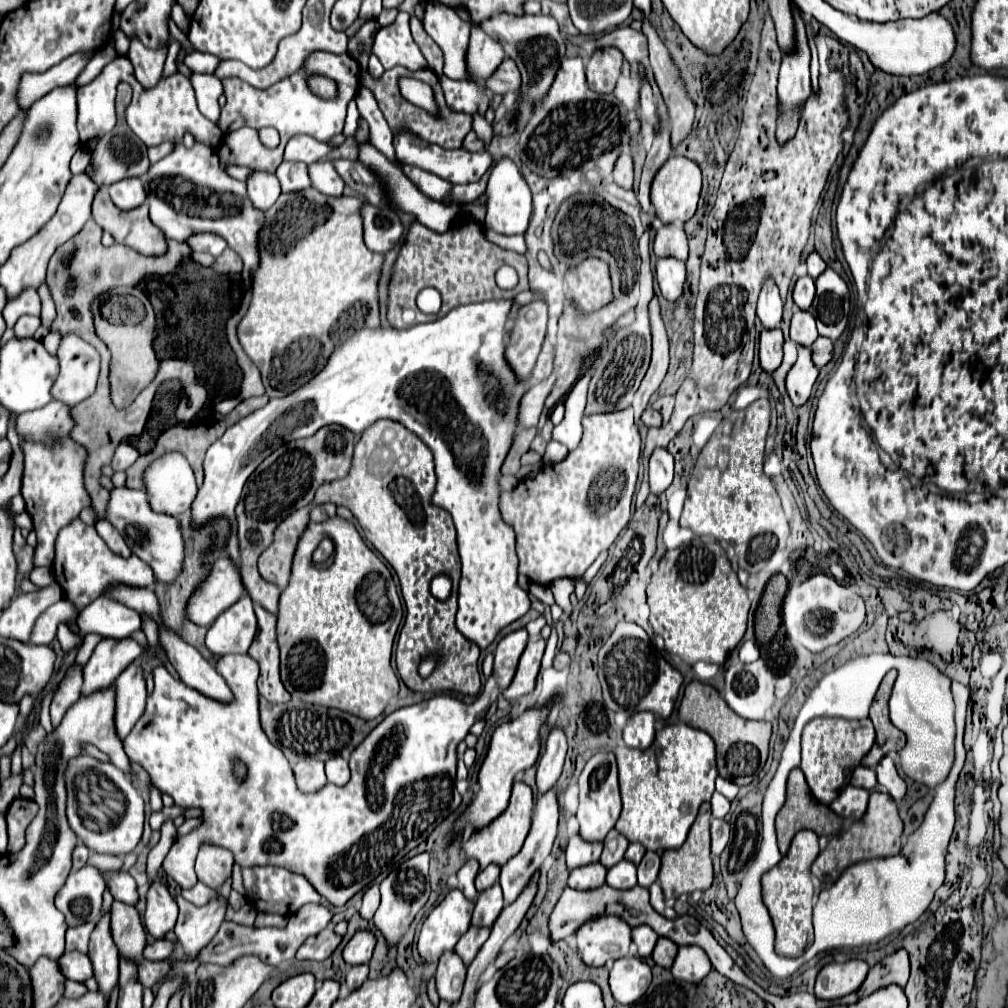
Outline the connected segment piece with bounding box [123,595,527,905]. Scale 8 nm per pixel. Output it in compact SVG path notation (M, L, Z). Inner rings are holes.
M243 595L237 603L233 603L227 611L223 611L223 613L217 617L217 621L209 627L207 637L205 637L207 649L209 649L211 653L223 655L219 657L215 668L226 680L232 693L235 693L235 701L233 701L233 703L221 705L221 703L217 703L217 701L209 701L209 699L203 697L201 693L189 689L187 685L181 685L181 681L175 679L175 677L171 677L165 667L155 667L155 669L151 671L155 687L153 687L153 693L151 693L151 697L149 697L147 709L145 709L143 717L137 721L137 725L133 727L133 731L127 735L127 741L123 741L123 749L125 749L127 757L129 757L129 761L139 763L139 765L149 773L151 781L153 781L163 793L167 793L167 795L171 795L171 797L175 799L175 805L185 807L185 809L193 809L193 807L199 807L199 809L201 809L201 819L203 819L201 825L195 827L195 829L193 829L191 833L187 833L185 837L179 837L179 839L173 843L171 851L167 853L167 857L165 857L165 861L163 861L163 871L165 871L171 879L175 879L181 889L189 889L189 887L193 887L193 885L198 882L197 875L193 870L193 865L195 865L199 847L201 847L201 845L221 845L221 847L229 849L229 851L235 855L235 861L237 861L239 867L257 867L257 865L277 865L277 867L285 867L285 869L289 869L289 871L293 871L293 873L305 875L305 879L311 881L311 885L315 887L315 891L317 891L321 897L325 897L331 905L345 905L357 891L361 891L363 887L367 887L379 873L387 873L387 871L397 869L397 867L401 865L401 859L403 859L411 849L415 849L419 843L423 843L423 841L427 839L427 835L447 817L447 813L451 813L451 811L455 811L455 809L459 807L461 795L455 791L457 745L467 737L471 725L473 725L475 721L479 721L481 717L485 717L489 705L497 699L497 695L505 689L505 685L511 683L511 679L513 679L513 675L515 675L515 669L517 669L517 663L519 663L519 657L521 657L521 653L523 653L523 649L525 649L525 645L527 645L527 631L525 631L525 629L513 631L513 633L505 635L505 637L499 641L497 651L495 651L493 675L491 675L491 679L487 681L485 691L483 691L471 705L465 705L461 699L457 699L457 697L453 697L453 695L435 695L435 697L431 697L431 699L427 699L427 701L421 701L421 703L415 703L415 705L401 707L401 709L393 711L393 713L387 715L387 717L365 737L365 741L351 753L351 781L349 781L347 785L343 785L343 787L325 785L323 789L319 789L319 791L315 791L315 793L303 793L303 791L297 789L297 785L295 785L295 775L293 775L293 769L291 769L287 757L283 755L283 751L281 751L279 747L275 747L275 745L267 739L265 731L261 729L261 723L259 723L259 693L257 693L257 685L255 685L255 679L257 679L257 675L259 675L259 665L257 665L249 655L225 655L225 653L247 653L247 649L249 649L249 645L251 645L251 641L253 641L253 637L255 637L255 631L257 631L257 619L255 619L255 613L253 613L253 603L249 601L249 597ZM235 761L239 761L239 763L243 763L243 765L247 767L245 781L243 781L243 779L237 779L237 775L235 775Z

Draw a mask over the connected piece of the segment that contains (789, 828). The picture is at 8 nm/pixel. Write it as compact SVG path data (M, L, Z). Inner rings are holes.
M793 769L789 773L789 779L787 779L787 801L785 805L781 807L781 811L777 813L777 839L779 839L779 851L785 855L789 845L791 845L791 839L795 837L797 831L801 829L811 829L815 831L817 835L835 835L839 829L841 829L841 819L825 805L821 805L809 791L809 785L805 781L805 775L801 769Z

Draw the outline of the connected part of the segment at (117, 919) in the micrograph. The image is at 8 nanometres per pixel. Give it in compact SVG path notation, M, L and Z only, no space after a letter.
M113 901L111 905L111 935L123 957L137 959L145 949L145 929L133 905Z

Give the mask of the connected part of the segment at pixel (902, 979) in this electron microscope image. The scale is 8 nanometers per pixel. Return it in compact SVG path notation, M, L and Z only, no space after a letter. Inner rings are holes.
M899 949L869 969L867 979L863 981L863 997L891 983L905 987L907 979L909 979L909 955L905 949Z

